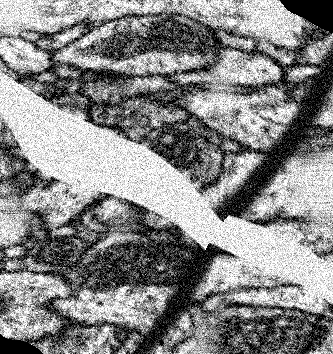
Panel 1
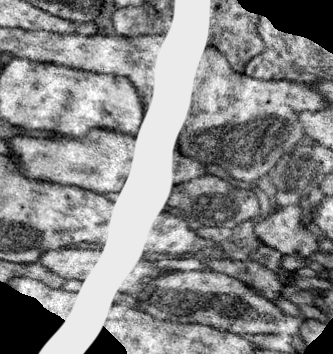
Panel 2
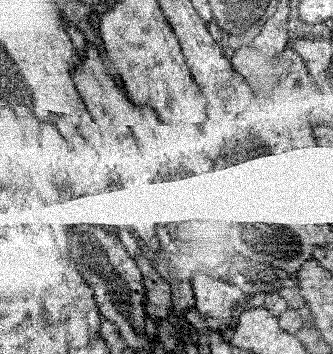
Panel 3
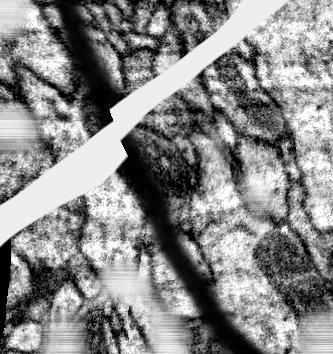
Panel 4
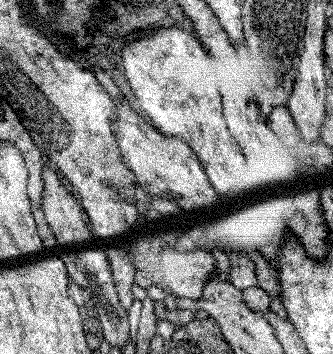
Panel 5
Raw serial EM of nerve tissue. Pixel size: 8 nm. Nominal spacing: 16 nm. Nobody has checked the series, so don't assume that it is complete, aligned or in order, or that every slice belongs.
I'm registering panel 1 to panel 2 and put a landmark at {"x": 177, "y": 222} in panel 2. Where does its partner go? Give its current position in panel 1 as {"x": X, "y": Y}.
{"x": 207, "y": 123}

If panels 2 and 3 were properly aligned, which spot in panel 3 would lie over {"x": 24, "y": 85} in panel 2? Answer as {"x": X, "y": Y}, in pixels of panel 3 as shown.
{"x": 137, "y": 20}

